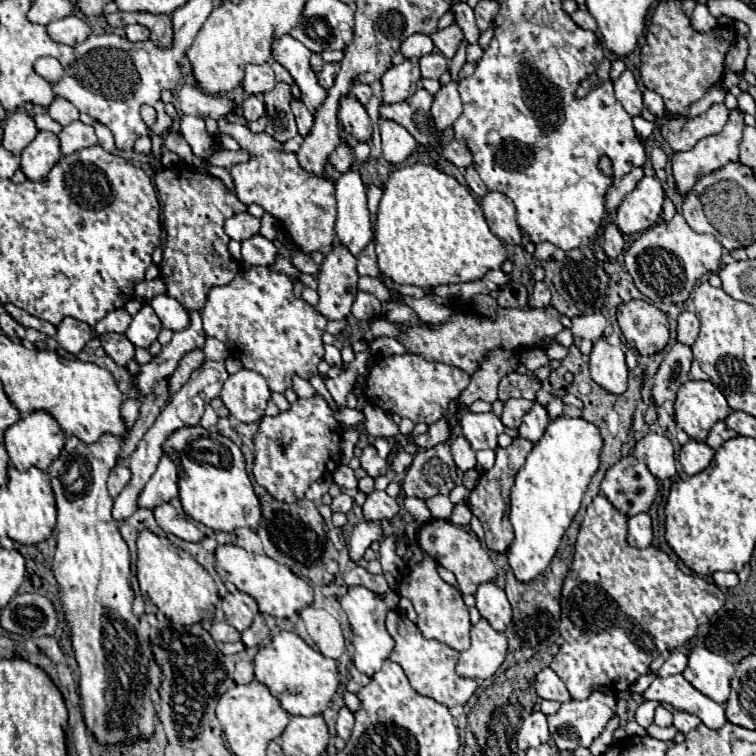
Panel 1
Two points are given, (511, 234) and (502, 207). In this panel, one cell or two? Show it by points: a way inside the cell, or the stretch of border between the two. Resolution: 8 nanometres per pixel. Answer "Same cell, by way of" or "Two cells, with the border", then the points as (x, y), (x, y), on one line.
Same cell, by way of (508, 220)

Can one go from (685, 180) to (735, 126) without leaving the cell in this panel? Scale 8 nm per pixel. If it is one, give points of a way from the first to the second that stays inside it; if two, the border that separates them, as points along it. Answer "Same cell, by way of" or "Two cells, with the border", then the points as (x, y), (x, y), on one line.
Same cell, by way of (687, 174)

